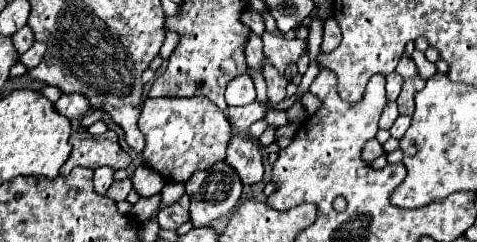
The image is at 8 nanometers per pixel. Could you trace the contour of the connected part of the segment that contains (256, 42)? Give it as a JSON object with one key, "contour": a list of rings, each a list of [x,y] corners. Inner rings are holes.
{"contour":[[[249,32],[247,36],[247,44],[245,44],[245,58],[247,58],[247,64],[255,70],[259,70],[261,66],[261,60],[263,60],[263,42],[257,34]]]}

